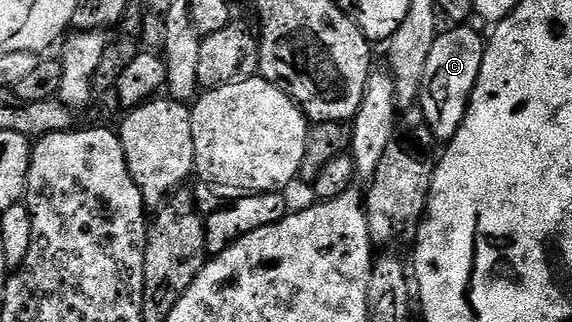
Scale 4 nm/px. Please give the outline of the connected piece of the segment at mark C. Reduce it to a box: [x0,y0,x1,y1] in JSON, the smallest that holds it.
[418,27,485,143]

